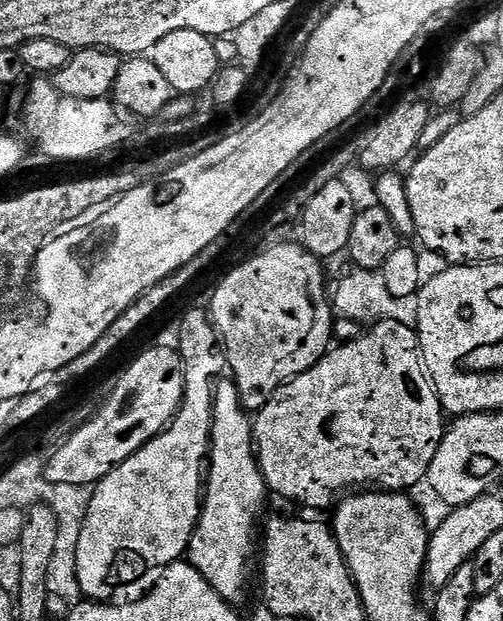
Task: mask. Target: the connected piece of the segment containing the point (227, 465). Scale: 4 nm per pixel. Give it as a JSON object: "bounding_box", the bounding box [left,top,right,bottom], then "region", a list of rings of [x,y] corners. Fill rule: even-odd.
{"bounding_box":[186,378,266,605],"region":[[[221,378],[214,391],[212,435],[206,460],[200,519],[188,542],[186,559],[223,599],[233,605],[239,604],[248,587],[248,566],[254,563],[258,524],[261,522],[260,506],[266,496],[264,475],[256,462],[253,426],[249,412],[240,404],[235,383],[231,378]]]}

